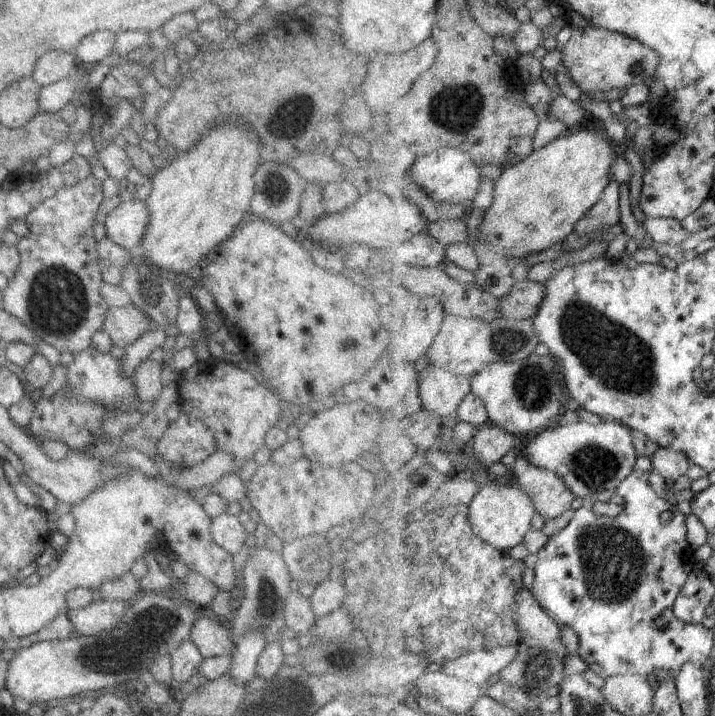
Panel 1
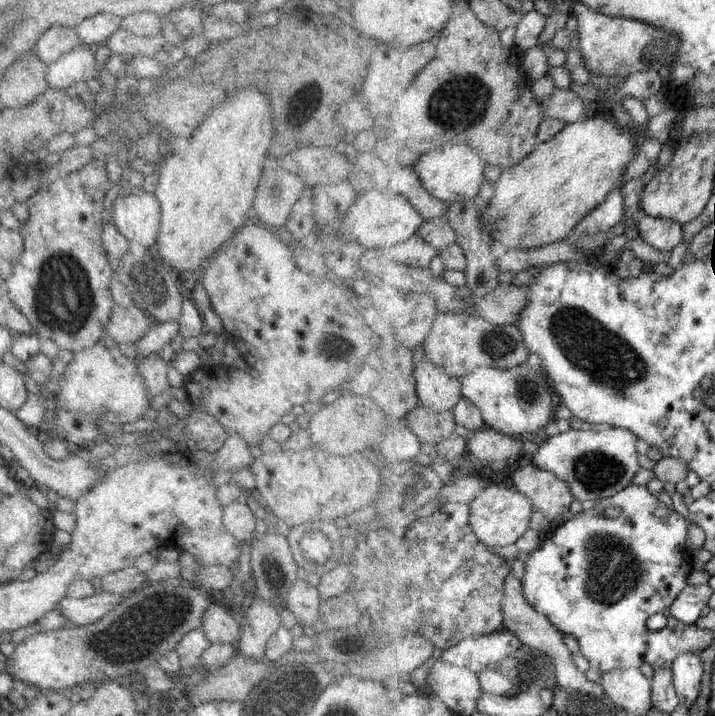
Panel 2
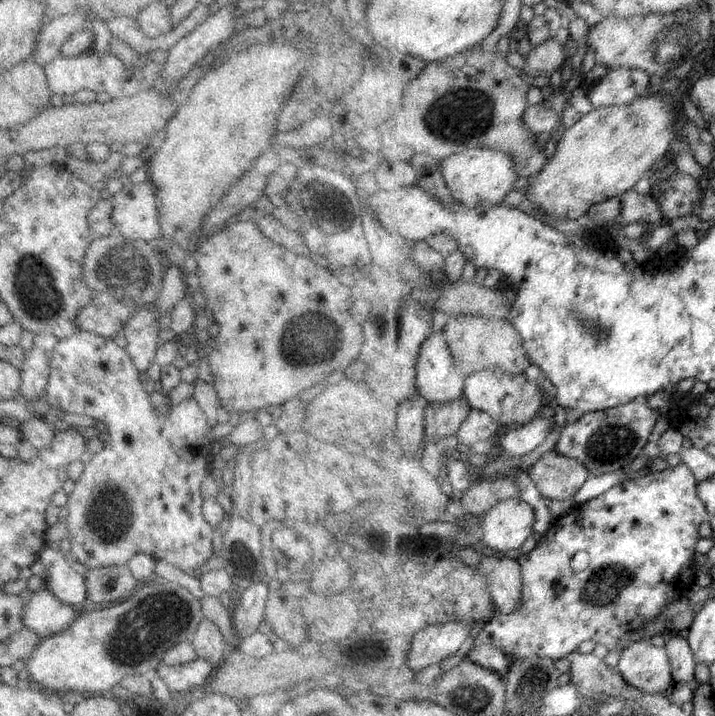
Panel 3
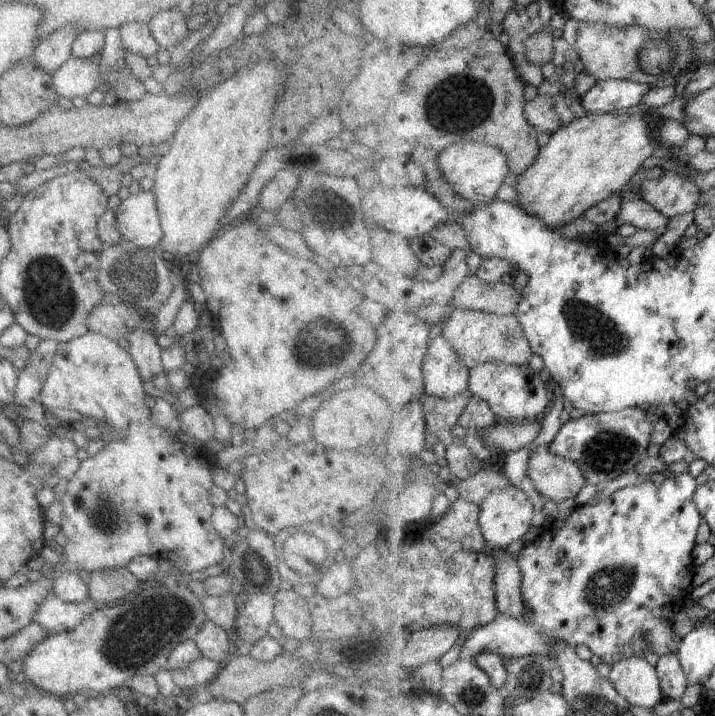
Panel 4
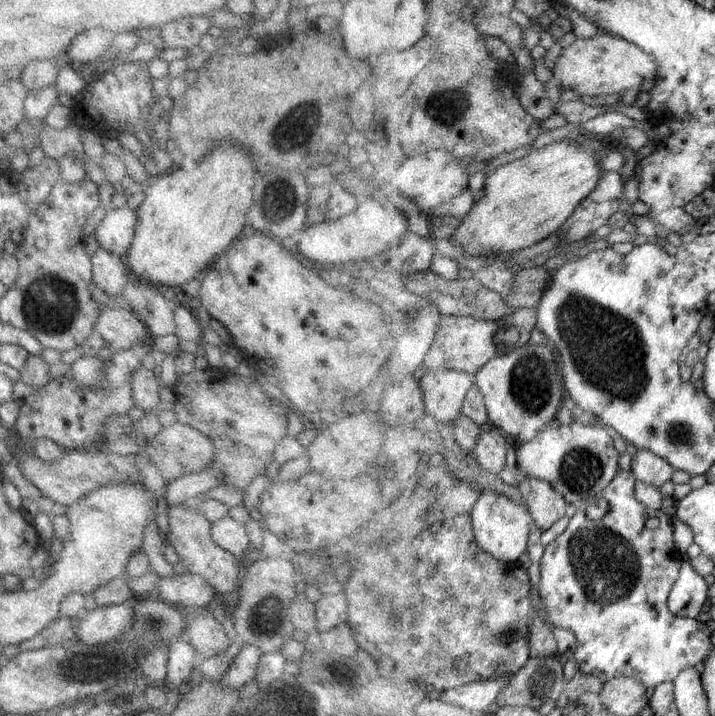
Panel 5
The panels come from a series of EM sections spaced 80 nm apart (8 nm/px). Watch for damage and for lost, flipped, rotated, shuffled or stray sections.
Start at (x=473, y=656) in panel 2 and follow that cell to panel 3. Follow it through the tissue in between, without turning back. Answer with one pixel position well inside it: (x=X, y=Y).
(x=641, y=535)

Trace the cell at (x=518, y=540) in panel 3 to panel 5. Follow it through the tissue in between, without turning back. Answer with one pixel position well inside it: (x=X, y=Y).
(x=500, y=526)

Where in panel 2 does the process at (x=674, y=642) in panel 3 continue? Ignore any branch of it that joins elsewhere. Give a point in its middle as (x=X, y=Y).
(x=666, y=700)

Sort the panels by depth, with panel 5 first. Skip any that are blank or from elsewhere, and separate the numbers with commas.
5, 1, 2, 4, 3

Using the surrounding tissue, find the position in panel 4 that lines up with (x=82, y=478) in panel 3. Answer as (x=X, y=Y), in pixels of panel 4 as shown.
(x=74, y=473)

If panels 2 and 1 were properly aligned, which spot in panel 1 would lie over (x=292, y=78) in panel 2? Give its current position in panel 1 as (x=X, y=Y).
(x=279, y=87)

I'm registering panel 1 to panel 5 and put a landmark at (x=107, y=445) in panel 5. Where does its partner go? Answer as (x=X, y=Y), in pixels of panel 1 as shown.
(x=116, y=449)

